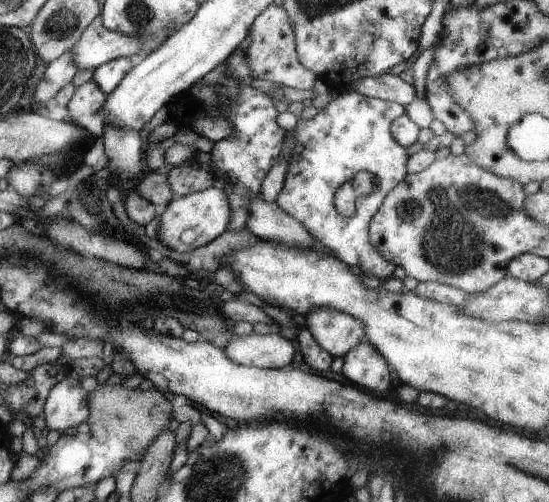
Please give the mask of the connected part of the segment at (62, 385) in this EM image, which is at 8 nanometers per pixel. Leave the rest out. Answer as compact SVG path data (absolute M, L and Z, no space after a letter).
M66 376L58 380L48 392L48 398L42 408L47 430L62 430L74 428L88 418L88 392L82 388L79 378Z

